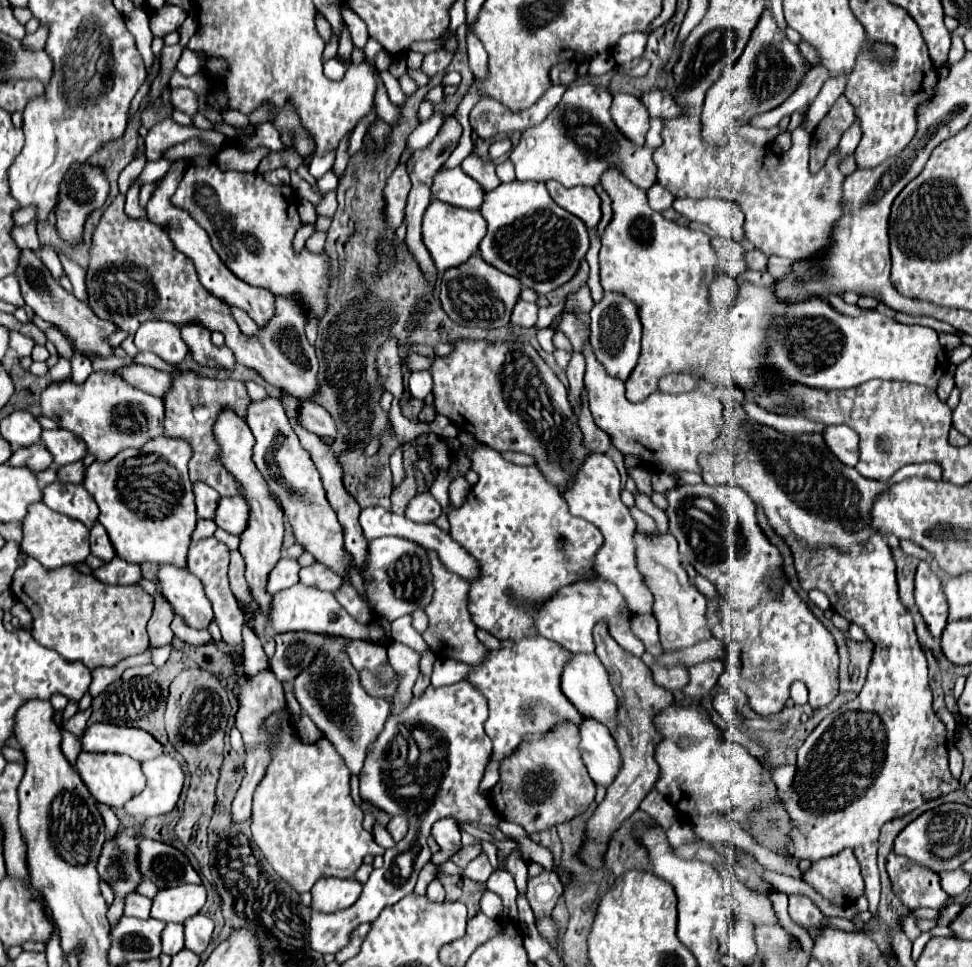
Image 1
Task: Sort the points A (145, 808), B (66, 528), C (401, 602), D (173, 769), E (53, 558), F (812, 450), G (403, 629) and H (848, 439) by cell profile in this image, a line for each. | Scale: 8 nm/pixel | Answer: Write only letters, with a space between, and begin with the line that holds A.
A D
B E
C
F
G
H

